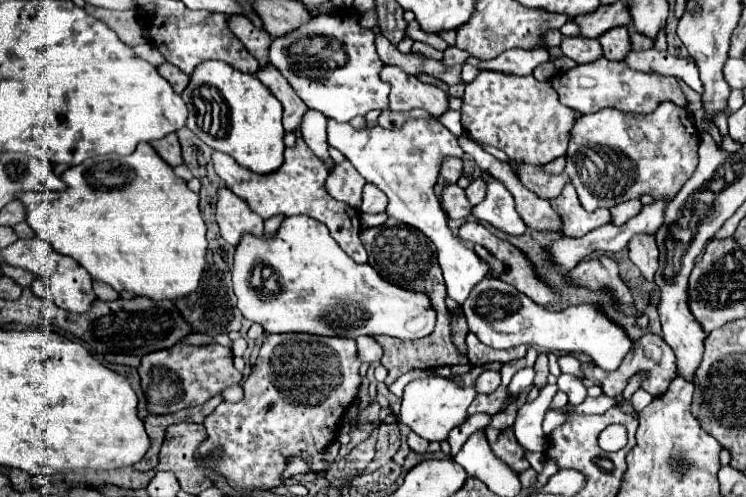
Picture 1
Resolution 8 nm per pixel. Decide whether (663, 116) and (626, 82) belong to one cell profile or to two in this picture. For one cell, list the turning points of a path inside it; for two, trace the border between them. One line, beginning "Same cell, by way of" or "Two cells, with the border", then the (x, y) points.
Two cells, with the border (578, 115), (594, 114), (608, 107), (637, 114), (651, 113), (655, 111), (655, 108), (661, 102), (667, 100), (674, 102), (677, 106), (685, 107)

